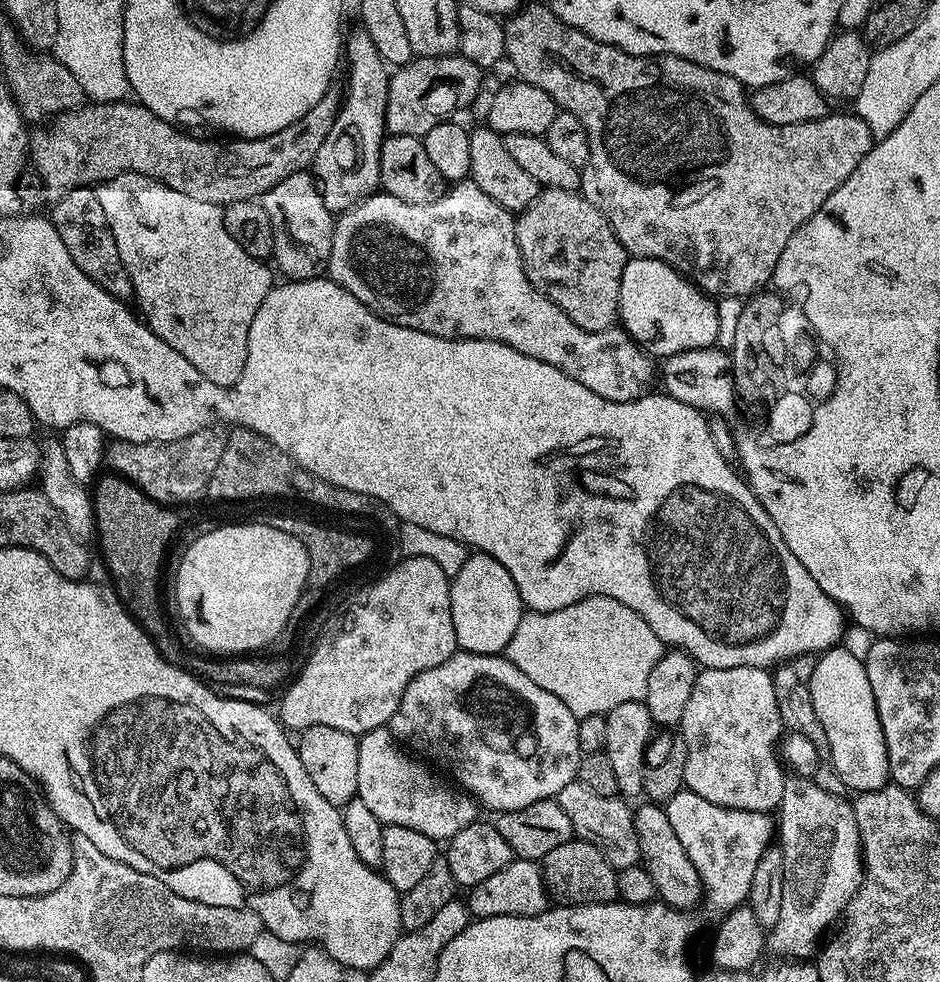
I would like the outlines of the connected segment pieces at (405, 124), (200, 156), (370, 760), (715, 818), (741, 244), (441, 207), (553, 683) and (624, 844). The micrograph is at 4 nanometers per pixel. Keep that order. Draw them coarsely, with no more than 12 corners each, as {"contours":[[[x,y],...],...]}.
{"contours":[[[417,55],[388,77],[384,122],[424,137],[482,87],[463,55]],[[329,90],[256,140],[192,143],[188,196],[227,206],[305,171],[334,126]],[[387,727],[359,737],[356,795],[447,842],[478,819]],[[666,802],[716,914],[743,905],[773,817]],[[551,10],[504,55],[586,126],[629,257],[759,293],[874,147]],[[474,183],[339,213],[327,275],[375,316],[496,340],[610,402],[627,332],[570,322]],[[630,606],[529,611],[506,659],[576,715],[643,701],[666,645]],[[579,782],[554,799],[612,868],[641,863],[634,812]]]}

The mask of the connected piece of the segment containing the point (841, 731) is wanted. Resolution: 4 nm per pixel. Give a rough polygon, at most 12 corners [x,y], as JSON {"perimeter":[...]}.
{"perimeter":[[837,646],[812,679],[827,755],[845,789],[889,783],[864,662]]}

